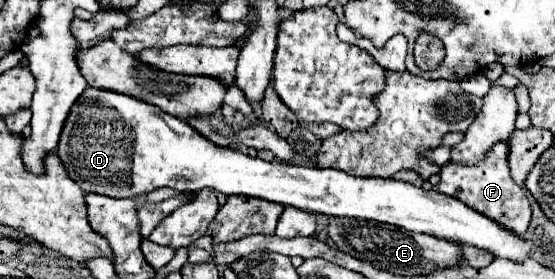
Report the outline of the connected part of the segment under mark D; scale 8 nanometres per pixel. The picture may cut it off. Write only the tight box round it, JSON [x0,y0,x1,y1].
[57,88,533,260]

